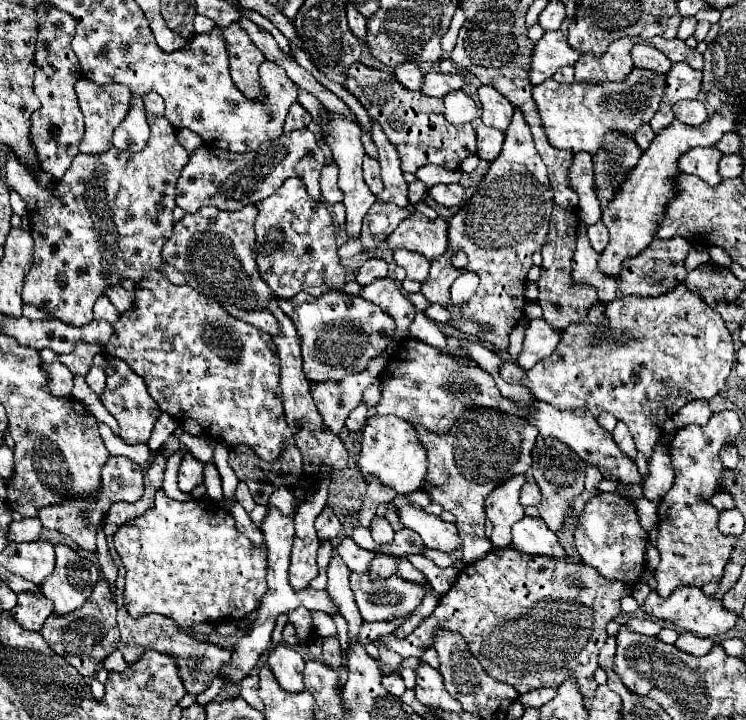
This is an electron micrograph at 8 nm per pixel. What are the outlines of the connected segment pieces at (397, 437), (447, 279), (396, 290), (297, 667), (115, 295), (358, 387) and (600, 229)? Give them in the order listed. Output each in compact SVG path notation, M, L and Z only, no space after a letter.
M372 413L362 429L362 449L358 467L362 475L378 475L384 485L396 489L398 493L418 491L428 475L426 449L420 443L416 429L408 421L400 421L398 417L380 417Z
M432 261L432 269L428 275L428 281L422 283L422 293L438 305L444 307L452 307L450 303L450 285L454 281L454 273L450 275L450 271L434 271L434 261Z
M390 277L376 279L374 283L370 283L362 289L360 297L372 301L384 313L388 313L396 319L396 339L404 339L408 335L408 327L414 321L416 309L410 303L410 299L404 295L404 291L396 285L394 279L390 279Z
M278 645L270 651L268 655L268 665L278 681L278 685L288 691L288 693L300 693L304 691L304 681L302 681L302 673L304 673L304 659L298 651L288 649L286 645Z
M124 281L124 285L116 285L116 289L108 289L106 297L112 301L112 305L120 311L126 313L134 309L136 305L136 283L134 281Z
M386 351L380 353L368 363L364 371L346 375L342 381L312 381L310 393L328 429L334 433L340 433L344 429L346 417L362 401L362 391L380 381L388 361L386 355Z
M602 221L588 227L588 239L596 251L602 251L608 245L608 229L604 227Z

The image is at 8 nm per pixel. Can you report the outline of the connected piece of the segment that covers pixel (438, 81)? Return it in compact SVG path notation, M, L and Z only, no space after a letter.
M440 73L426 75L422 93L434 95L434 97L444 97L444 95L448 95L450 91L462 89L464 83L466 83L464 79L466 79L466 77L464 77L462 73L456 73L456 75L440 75Z

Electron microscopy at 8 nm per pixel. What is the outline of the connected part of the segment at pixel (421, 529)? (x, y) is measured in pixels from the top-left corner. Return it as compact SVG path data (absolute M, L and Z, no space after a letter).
M408 503L396 511L398 519L404 527L416 531L428 549L438 551L454 551L462 545L456 525L442 521L438 515L430 515L424 509Z

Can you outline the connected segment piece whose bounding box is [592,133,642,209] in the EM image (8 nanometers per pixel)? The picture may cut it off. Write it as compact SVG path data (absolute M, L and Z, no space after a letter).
M608 133L604 137L604 149L594 155L594 189L600 199L600 207L606 209L606 201L612 199L614 191L620 187L624 175L642 151L632 137L620 137L620 133Z

